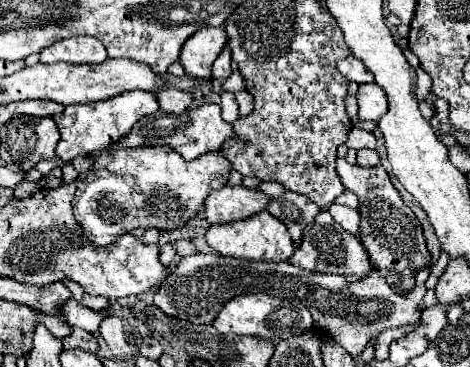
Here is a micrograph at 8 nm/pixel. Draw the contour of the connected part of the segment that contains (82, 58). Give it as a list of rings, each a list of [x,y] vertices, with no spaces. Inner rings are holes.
[[[74,36],[68,40],[56,42],[54,46],[48,46],[46,50],[40,50],[42,64],[52,64],[52,62],[102,64],[106,58],[108,56],[102,42],[92,36]]]

